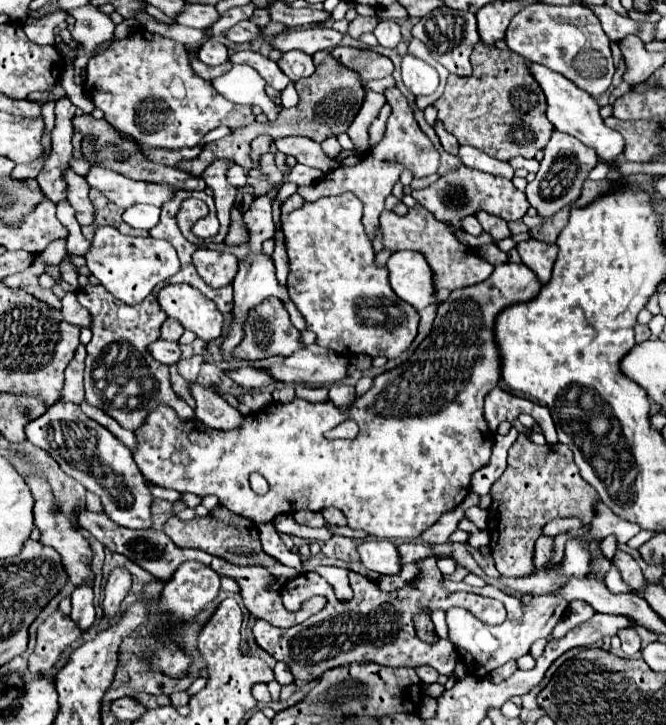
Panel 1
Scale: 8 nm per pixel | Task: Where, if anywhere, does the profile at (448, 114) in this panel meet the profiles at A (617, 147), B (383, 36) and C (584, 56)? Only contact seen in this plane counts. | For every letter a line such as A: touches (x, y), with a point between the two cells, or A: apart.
A: touches (543, 94)
B: apart
C: touches (519, 55)

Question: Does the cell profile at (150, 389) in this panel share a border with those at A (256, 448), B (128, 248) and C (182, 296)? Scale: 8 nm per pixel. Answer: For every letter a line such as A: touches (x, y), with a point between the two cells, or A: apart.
A: touches (169, 408)
B: touches (120, 300)
C: touches (160, 304)

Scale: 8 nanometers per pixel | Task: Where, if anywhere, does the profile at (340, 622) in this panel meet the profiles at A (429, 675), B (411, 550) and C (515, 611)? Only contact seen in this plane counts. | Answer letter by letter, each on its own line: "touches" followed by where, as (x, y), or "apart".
A: touches (430, 665)
B: touches (424, 558)
C: touches (474, 614)

